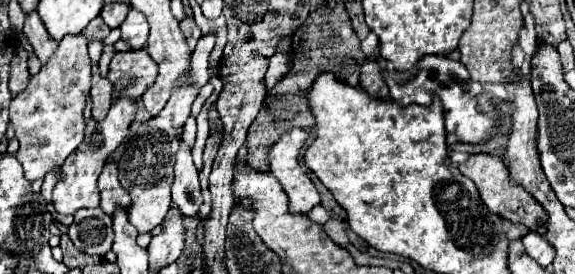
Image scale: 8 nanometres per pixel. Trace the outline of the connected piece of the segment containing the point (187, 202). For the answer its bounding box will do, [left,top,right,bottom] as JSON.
[173,133,203,215]

